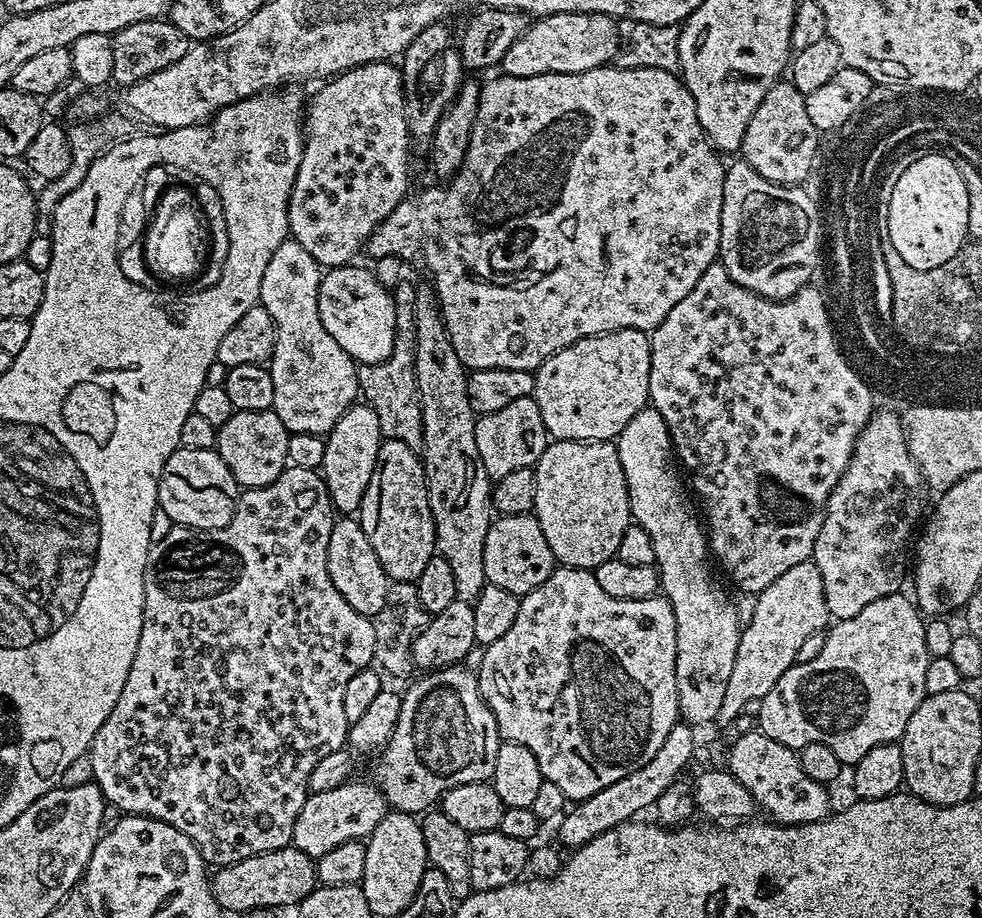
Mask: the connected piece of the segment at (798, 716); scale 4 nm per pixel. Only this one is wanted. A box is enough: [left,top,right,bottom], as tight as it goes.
[758,594,930,766]

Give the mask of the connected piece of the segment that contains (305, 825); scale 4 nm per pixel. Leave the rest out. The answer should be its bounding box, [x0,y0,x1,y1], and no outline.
[291,782,389,858]

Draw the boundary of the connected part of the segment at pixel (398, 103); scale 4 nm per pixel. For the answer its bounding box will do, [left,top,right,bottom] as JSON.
[288,62,410,269]

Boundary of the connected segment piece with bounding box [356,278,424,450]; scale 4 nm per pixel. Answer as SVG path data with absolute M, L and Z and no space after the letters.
M411 279L401 280L394 289L395 299L398 301L398 315L396 318L396 337L390 358L377 364L362 364L357 367L359 395L378 414L378 426L381 437L398 442L406 442L406 446L417 450L424 447L424 427L420 413L420 395L416 385L416 289Z

